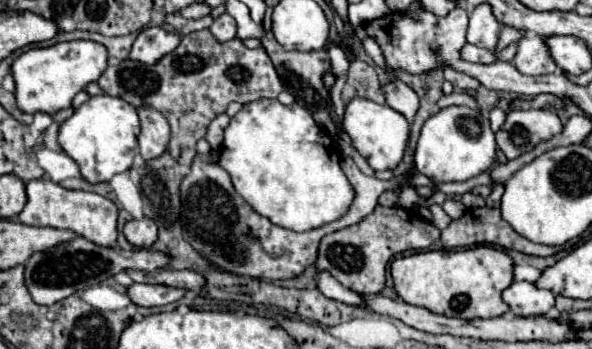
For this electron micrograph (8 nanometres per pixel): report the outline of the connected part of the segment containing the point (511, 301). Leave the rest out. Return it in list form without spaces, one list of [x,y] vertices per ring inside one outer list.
[[[513,283],[503,291],[503,301],[519,317],[545,315],[555,305],[555,295],[551,291],[539,289],[535,283]]]

